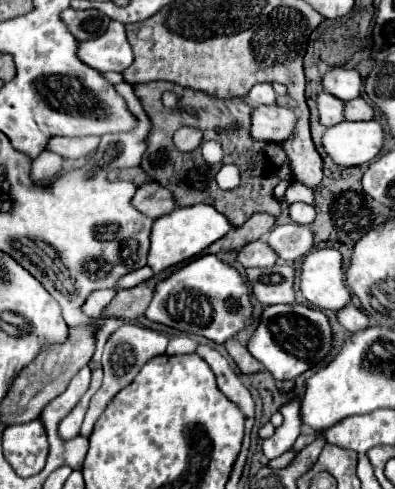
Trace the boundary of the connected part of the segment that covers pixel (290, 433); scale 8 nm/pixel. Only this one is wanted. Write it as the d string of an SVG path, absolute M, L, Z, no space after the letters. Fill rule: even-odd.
M300 400L286 404L280 412L284 416L284 424L276 430L276 434L272 438L262 442L262 450L268 460L274 460L274 458L282 456L284 452L288 452L294 446L296 438L300 436L300 428L302 428Z

